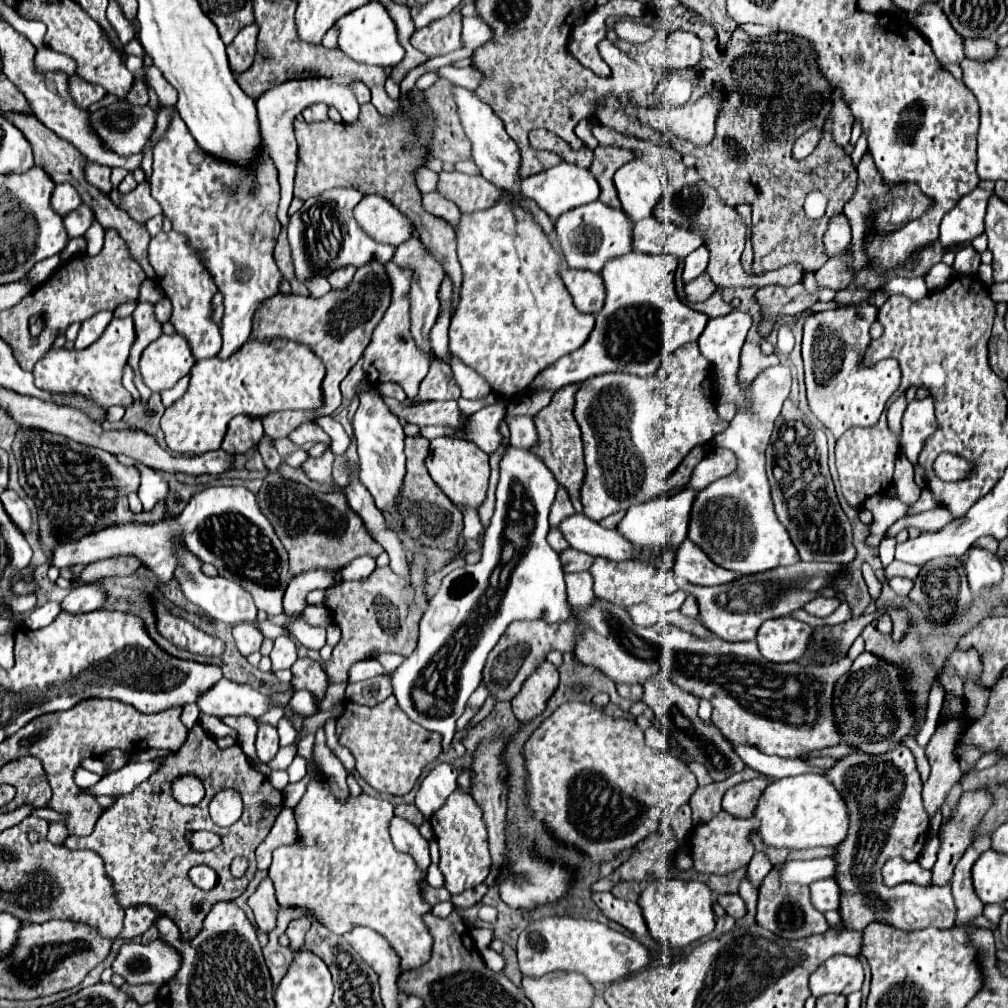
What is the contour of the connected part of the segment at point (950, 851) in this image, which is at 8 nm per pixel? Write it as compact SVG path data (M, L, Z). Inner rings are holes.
M987 789L963 793L957 811L953 813L951 821L943 827L941 849L937 855L937 863L933 865L933 885L945 885L951 881L957 861L971 845L973 829L979 825L979 821L991 809L991 805L993 795Z

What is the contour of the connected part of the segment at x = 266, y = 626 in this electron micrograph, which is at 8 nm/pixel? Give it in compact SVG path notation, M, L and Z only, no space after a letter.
M267 619L265 621L257 621L257 627L259 627L259 631L263 633L265 639L277 639L281 635L281 629L275 627L273 623L269 623Z

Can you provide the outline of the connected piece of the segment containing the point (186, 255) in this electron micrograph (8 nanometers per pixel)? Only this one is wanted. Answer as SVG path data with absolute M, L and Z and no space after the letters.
M175 231L157 233L149 243L149 263L157 273L157 283L165 291L167 299L173 303L171 323L179 335L183 335L193 351L197 361L215 357L221 349L219 327L211 321L211 297L217 293L217 287L211 275L205 271L195 251L189 247L187 239Z

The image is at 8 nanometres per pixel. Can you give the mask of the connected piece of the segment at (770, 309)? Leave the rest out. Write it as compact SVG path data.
M799 281L793 287L763 287L757 291L755 301L763 311L763 321L759 324L758 331L763 338L767 338L779 315L799 315L817 303L817 295L807 293L803 281Z

